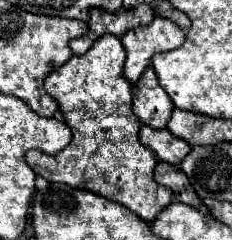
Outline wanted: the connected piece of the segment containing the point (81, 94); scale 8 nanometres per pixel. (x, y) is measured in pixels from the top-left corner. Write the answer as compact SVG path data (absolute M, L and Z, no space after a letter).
M103 35L85 55L73 55L59 69L51 71L45 81L45 91L57 101L73 139L57 155L47 155L37 149L27 151L25 161L47 181L87 189L129 207L143 221L153 221L171 203L173 193L153 179L157 159L139 141L141 123L131 111L131 85L123 75L123 65L125 49L119 37Z

